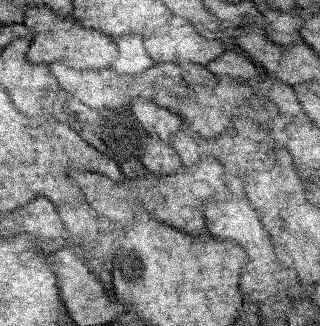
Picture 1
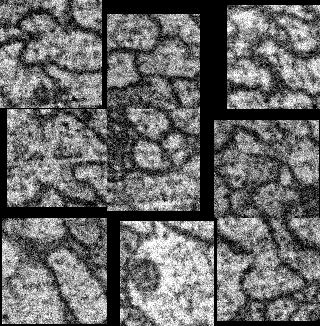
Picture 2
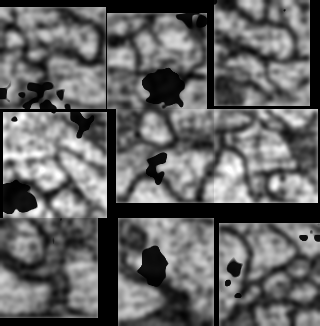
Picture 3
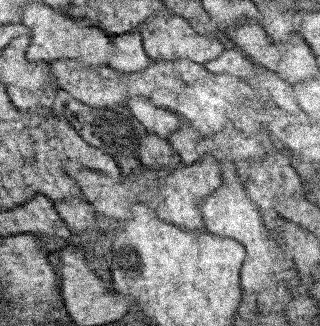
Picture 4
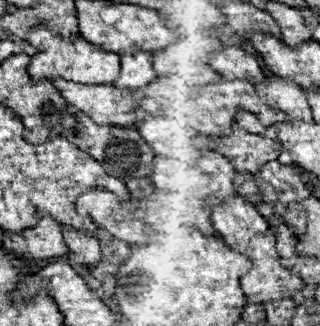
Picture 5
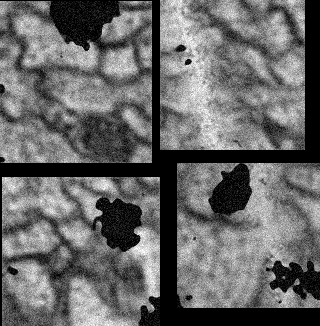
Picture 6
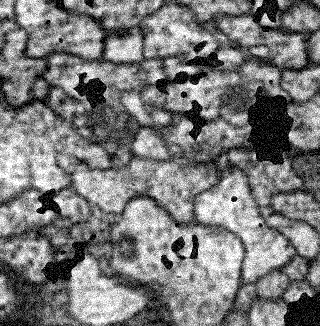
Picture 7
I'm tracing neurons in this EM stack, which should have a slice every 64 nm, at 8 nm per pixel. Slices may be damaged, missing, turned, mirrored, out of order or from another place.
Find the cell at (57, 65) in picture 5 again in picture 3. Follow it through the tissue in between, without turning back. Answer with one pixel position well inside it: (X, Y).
(49, 30)

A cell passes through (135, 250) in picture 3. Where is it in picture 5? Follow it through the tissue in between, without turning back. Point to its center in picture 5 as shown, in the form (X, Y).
(187, 285)

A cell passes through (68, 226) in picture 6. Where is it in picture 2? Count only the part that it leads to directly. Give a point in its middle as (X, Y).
(84, 228)

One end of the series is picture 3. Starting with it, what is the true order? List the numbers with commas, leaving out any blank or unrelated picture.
3, 7, 6, 4, 1, 2, 5

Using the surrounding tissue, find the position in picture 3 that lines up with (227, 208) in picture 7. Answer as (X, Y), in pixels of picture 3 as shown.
(224, 194)

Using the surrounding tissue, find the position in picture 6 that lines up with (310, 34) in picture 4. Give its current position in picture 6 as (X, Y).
(292, 10)

